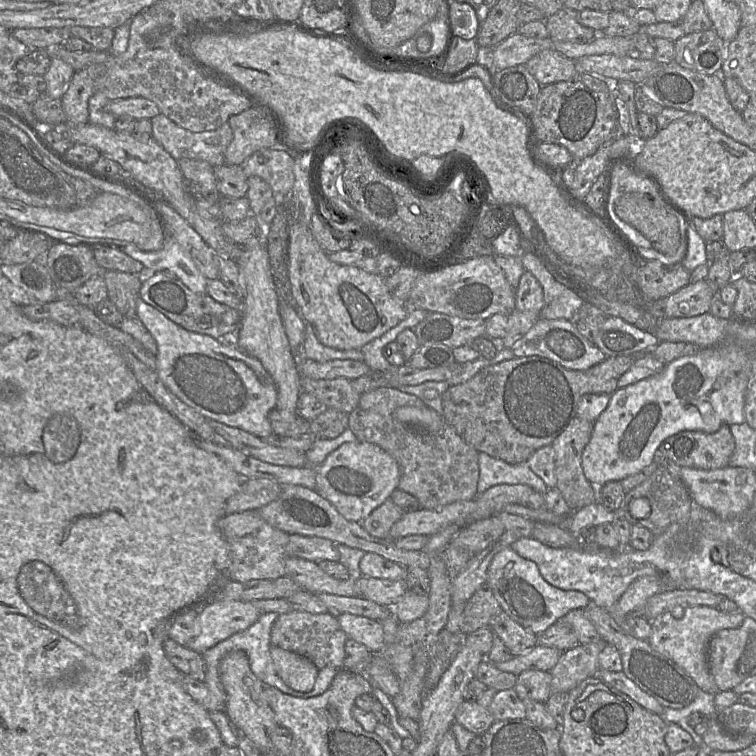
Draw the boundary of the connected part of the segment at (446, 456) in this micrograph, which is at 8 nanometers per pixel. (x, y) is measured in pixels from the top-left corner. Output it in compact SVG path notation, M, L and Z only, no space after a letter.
M397 388L367 391L361 394L356 408L347 414L347 428L358 441L381 447L397 461L400 467L398 489L415 496L421 508L437 509L455 501L474 499L478 495L479 452L449 425L435 434L427 434L398 422L393 412L402 406L425 404L417 396Z

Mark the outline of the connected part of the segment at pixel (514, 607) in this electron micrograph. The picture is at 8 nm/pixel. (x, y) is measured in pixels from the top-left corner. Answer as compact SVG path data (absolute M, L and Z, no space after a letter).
M510 546L499 551L488 568L487 583L491 587L501 610L536 635L562 618L573 609L584 609L590 599L577 590L562 590L548 583L537 564L523 558Z

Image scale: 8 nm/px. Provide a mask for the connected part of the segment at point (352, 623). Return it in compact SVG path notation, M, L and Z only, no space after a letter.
M350 613L340 614L338 621L348 638L365 645L373 654L385 646L381 621Z

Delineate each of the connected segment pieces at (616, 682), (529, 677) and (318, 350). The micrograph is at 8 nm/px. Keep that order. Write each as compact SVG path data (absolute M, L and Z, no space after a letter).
M599 668L597 675L620 692L626 694L644 709L657 715L663 713L664 707L652 696L639 688L623 671L611 672Z
M540 670L524 671L517 676L514 691L519 698L546 703L551 695L550 672Z
M306 323L305 339L300 349L299 358L311 359L317 362L331 360L362 361L363 354L359 349L339 350L323 345L317 338L314 329Z

